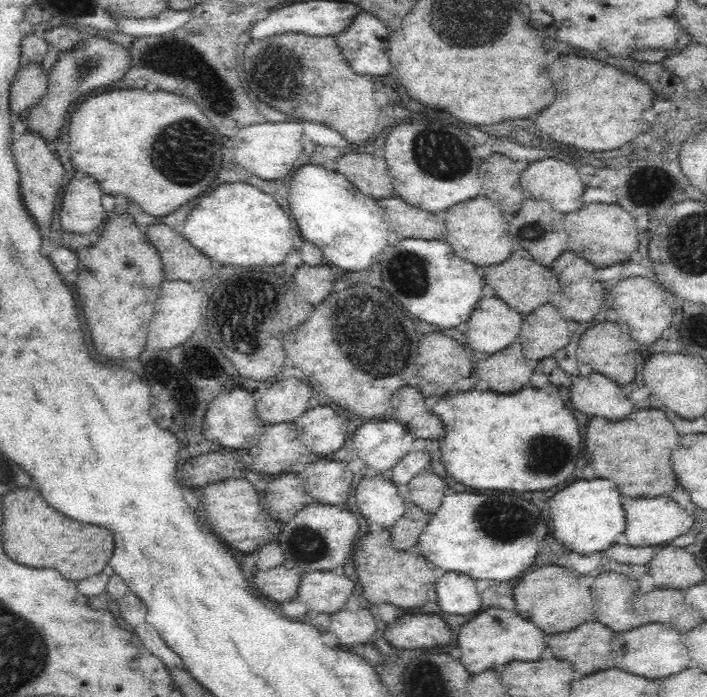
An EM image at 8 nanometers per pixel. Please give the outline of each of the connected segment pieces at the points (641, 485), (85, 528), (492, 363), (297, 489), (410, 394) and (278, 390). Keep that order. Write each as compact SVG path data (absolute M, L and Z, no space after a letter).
M664 407L641 408L631 412L622 422L610 422L601 416L590 418L586 430L584 456L592 464L596 476L614 480L622 496L652 498L669 495L679 486L672 471L671 454L678 446L677 430L666 416Z
M26 486L1 497L2 544L10 560L34 568L55 568L66 580L84 580L100 574L112 556L114 539L107 528L71 519L54 510L38 488Z
M514 342L510 347L488 356L486 360L476 362L476 370L479 377L479 384L489 388L499 394L515 392L528 385L534 368L538 362L532 359L526 359L523 354L522 346Z
M281 473L266 488L268 512L274 520L290 520L302 507L313 502L297 473Z
M414 386L394 392L392 408L394 418L405 424L414 438L439 440L444 437L444 423L433 412L428 412L426 397Z
M284 378L286 380L272 384L266 396L256 402L258 416L266 425L292 422L308 408L308 400L312 396L310 388L298 378Z

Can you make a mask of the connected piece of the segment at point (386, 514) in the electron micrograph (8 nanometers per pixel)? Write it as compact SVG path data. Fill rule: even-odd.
M379 474L371 478L364 476L356 488L355 496L360 512L373 528L392 528L407 510L405 500L399 495L399 487L392 483L387 474Z

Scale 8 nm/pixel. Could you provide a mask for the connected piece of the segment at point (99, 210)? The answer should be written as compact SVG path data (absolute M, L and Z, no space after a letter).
M85 174L83 178L70 180L64 192L59 211L63 231L88 234L98 230L104 222L104 208L98 182Z

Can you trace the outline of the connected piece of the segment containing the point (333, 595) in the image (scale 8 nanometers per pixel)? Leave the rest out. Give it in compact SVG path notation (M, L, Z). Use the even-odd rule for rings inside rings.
M309 572L301 575L297 598L308 612L333 614L346 606L354 586L352 580L332 572Z

